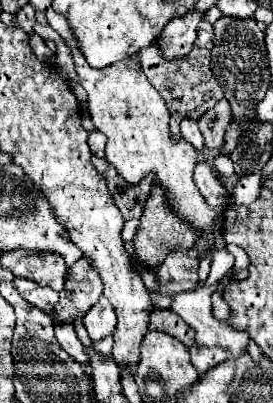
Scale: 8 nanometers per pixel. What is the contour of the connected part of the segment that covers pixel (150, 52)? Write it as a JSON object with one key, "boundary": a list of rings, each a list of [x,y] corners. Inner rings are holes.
{"boundary":[[[150,45],[150,47],[144,47],[142,51],[138,51],[138,57],[140,57],[144,75],[166,101],[166,107],[172,115],[170,133],[174,135],[174,139],[180,139],[180,121],[182,119],[186,119],[186,117],[200,119],[206,111],[210,111],[224,97],[220,83],[216,81],[216,77],[210,71],[210,51],[208,49],[192,49],[180,61],[164,61],[160,57],[158,47]]]}

